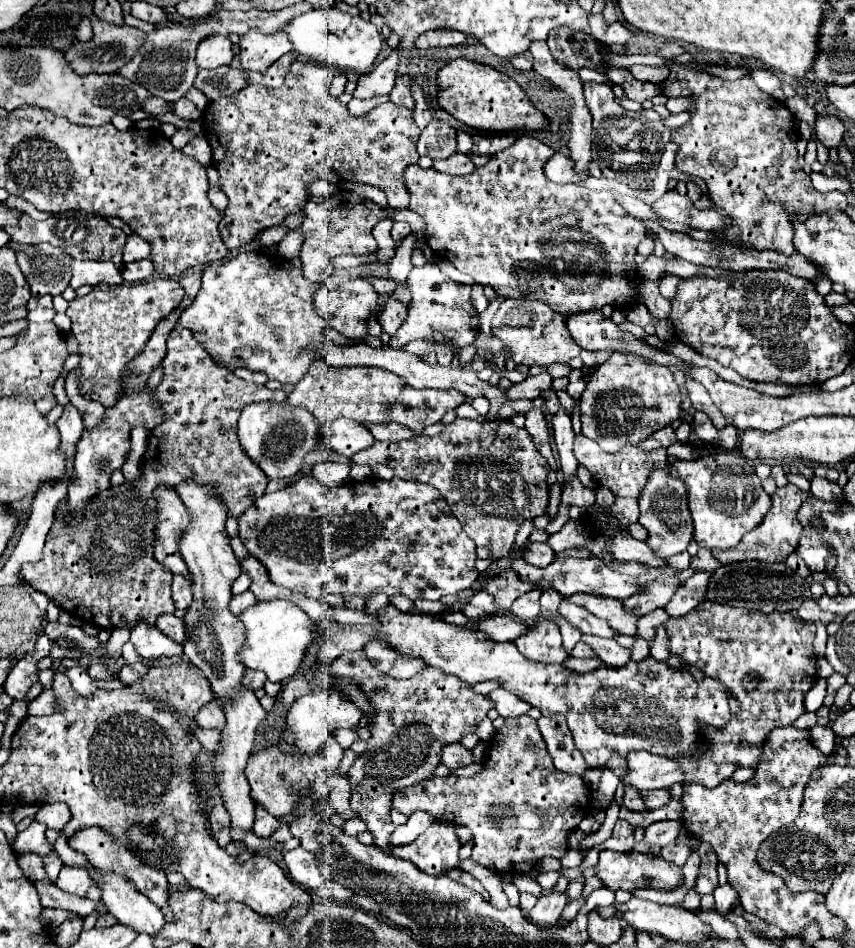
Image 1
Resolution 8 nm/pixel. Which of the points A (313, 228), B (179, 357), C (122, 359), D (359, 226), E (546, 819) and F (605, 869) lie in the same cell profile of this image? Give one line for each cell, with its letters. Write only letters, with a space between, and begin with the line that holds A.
A D
B
C
E
F

